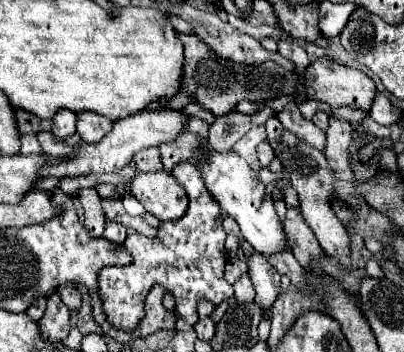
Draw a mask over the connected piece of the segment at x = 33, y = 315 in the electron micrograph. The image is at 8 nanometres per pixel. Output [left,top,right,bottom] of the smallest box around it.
[26,297,46,323]

